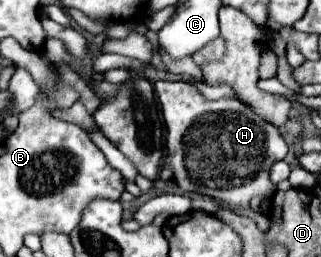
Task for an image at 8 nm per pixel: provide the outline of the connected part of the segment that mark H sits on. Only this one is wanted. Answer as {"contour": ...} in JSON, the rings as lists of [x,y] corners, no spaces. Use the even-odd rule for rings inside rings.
{"contour":[[[158,80],[154,88],[166,122],[166,164],[172,166],[182,190],[212,196],[230,210],[252,208],[250,200],[254,196],[264,200],[276,192],[276,184],[270,180],[270,168],[274,162],[284,160],[290,150],[276,126],[256,116],[240,100],[206,100],[188,82]]]}

